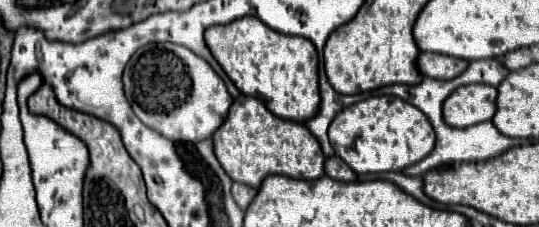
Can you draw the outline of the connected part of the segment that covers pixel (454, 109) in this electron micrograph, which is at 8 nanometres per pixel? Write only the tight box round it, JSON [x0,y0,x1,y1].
[443,85,497,127]

